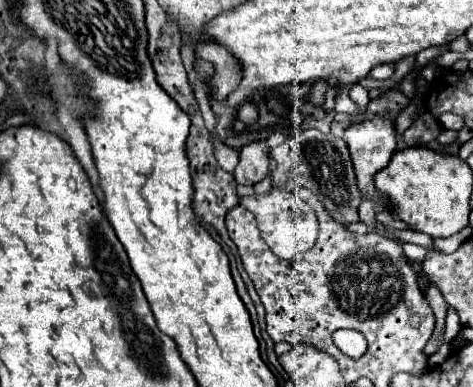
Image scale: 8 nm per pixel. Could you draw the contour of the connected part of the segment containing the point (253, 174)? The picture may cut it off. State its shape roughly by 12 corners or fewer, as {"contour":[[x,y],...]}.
{"contour":[[266,141],[240,149],[238,183],[256,185],[270,169]]}

